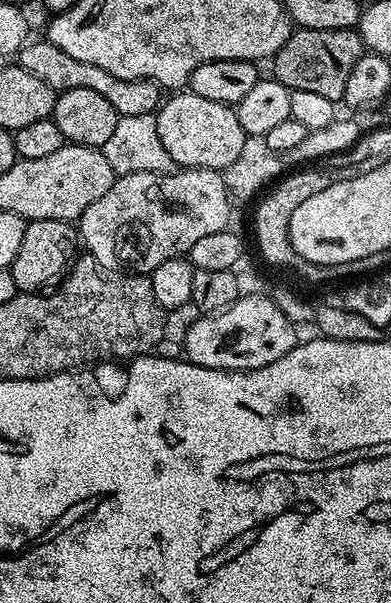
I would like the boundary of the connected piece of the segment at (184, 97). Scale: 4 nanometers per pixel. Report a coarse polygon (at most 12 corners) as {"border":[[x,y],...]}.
{"border":[[176,92],[155,111],[180,168],[223,172],[246,137],[235,109]]}

